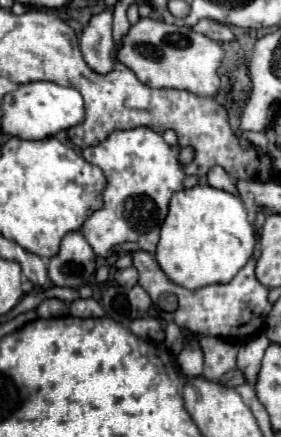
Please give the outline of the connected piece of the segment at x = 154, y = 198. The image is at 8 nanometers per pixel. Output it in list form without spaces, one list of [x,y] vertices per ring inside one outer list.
[[[148,126],[112,132],[108,140],[82,150],[84,160],[100,166],[108,180],[104,190],[104,208],[96,210],[84,222],[84,236],[98,256],[108,258],[114,252],[122,254],[136,250],[154,254],[170,198],[174,192],[184,190],[186,174],[178,164],[178,152],[178,144],[166,144],[162,134]]]

